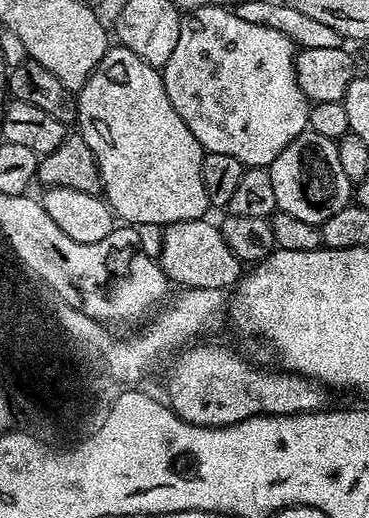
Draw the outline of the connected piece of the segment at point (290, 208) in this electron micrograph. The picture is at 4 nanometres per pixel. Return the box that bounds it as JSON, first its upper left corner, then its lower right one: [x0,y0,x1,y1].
[269,128,353,227]

